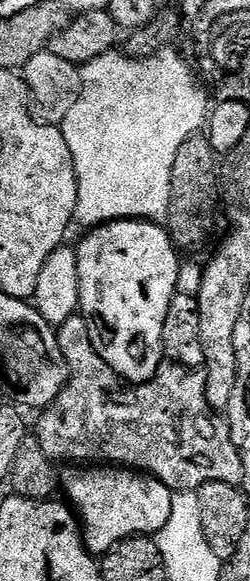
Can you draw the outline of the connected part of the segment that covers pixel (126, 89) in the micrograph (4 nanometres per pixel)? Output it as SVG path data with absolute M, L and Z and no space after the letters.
M113 50L86 62L80 68L80 97L74 102L70 114L66 114L64 123L59 125L59 130L64 135L64 144L70 146L70 158L74 158L74 170L78 182L78 202L76 203L75 223L88 224L87 226L99 226L108 224L112 220L151 220L164 222L168 219L168 207L170 206L170 182L174 170L174 158L178 158L178 150L182 142L186 142L191 136L197 135L205 127L210 115L210 103L208 96L200 89L198 81L192 77L188 64L179 56L176 50L157 52L155 56L147 59L134 60L124 55L123 51Z

